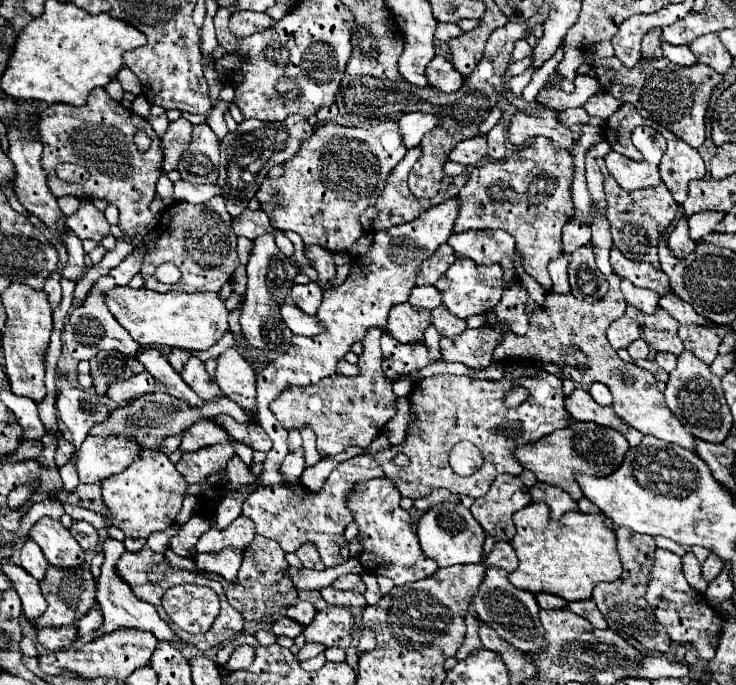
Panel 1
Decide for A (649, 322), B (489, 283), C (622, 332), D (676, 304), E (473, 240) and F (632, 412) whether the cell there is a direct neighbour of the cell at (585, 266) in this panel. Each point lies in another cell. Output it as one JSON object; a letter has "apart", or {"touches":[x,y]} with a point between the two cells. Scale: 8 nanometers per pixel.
{"A":"apart","B":"apart","C":"apart","D":"apart","E":"apart","F":{"touches":[593,300]}}

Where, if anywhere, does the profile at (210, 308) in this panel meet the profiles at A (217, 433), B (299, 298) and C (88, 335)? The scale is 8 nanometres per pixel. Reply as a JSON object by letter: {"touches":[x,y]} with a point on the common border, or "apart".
{"A":"apart","B":"apart","C":{"touches":[117,320]}}

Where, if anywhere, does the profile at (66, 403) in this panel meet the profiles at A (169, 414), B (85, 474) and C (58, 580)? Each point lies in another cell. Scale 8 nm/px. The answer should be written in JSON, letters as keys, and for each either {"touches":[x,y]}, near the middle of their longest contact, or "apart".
{"A":{"touches":[101,422]},"B":{"touches":[82,441]},"C":"apart"}

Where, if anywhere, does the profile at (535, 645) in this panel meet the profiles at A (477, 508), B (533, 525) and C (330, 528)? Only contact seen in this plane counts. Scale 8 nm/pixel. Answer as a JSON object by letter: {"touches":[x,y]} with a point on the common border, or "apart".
{"A":{"touches":[504,540]},"B":{"touches":[513,571]},"C":"apart"}

